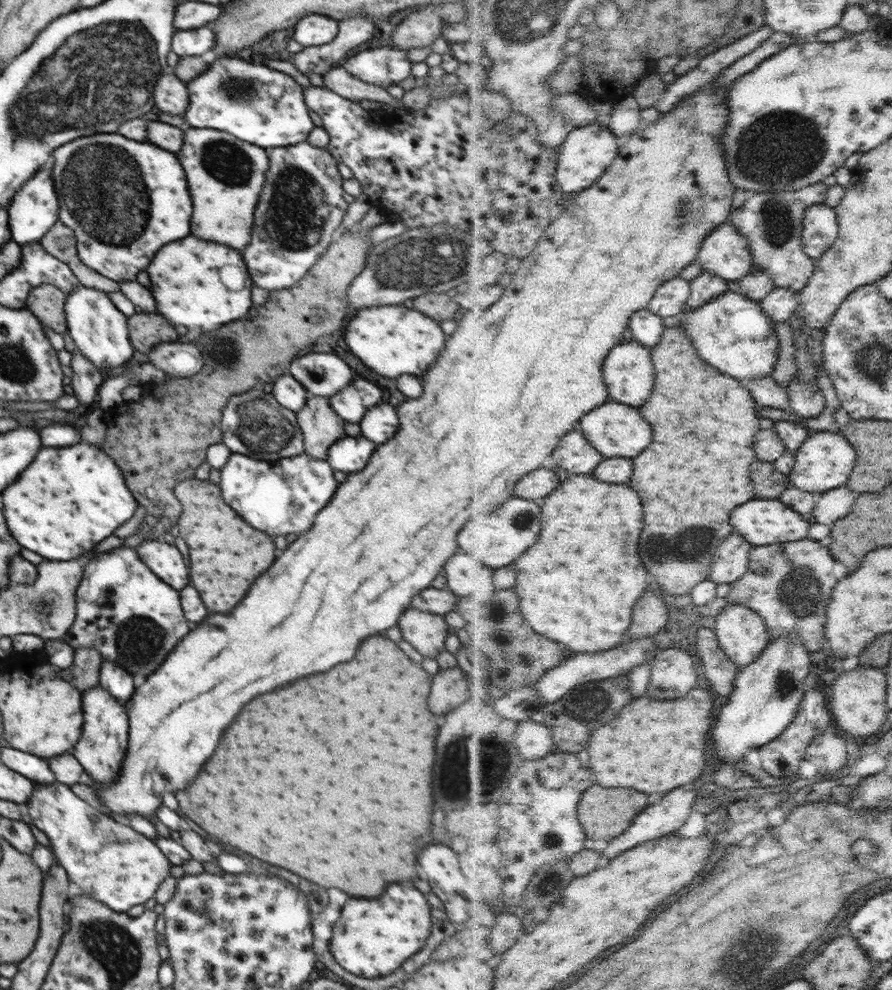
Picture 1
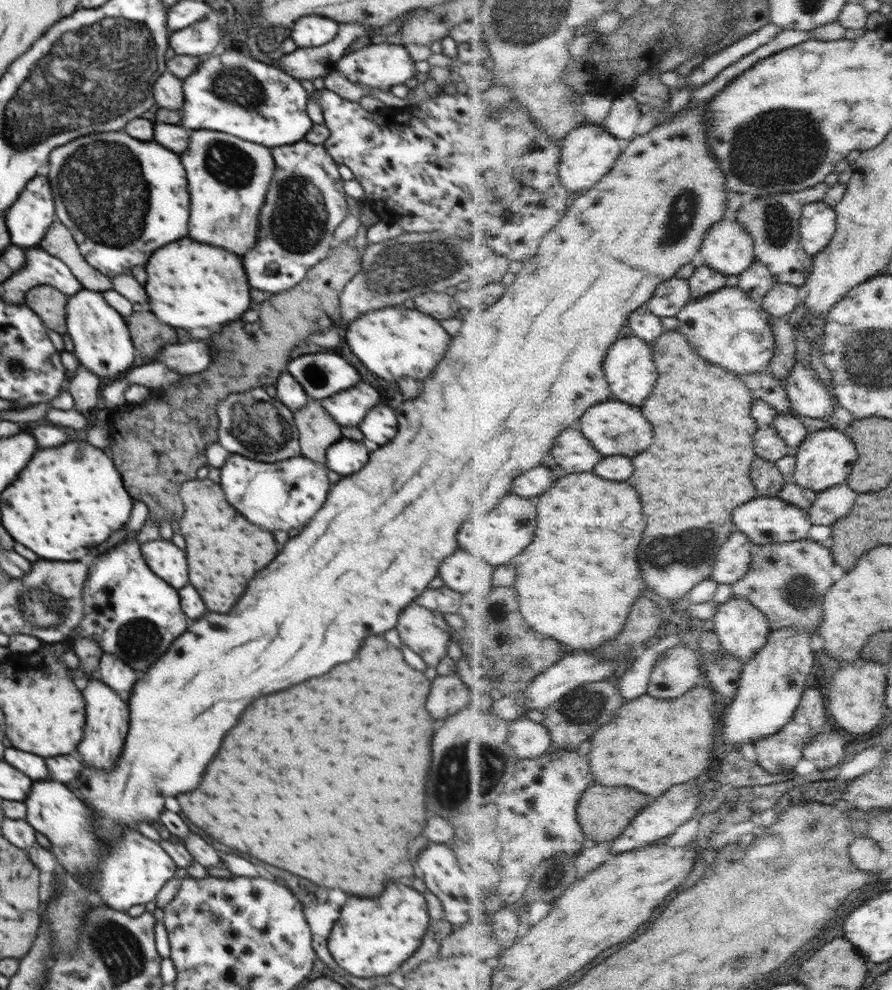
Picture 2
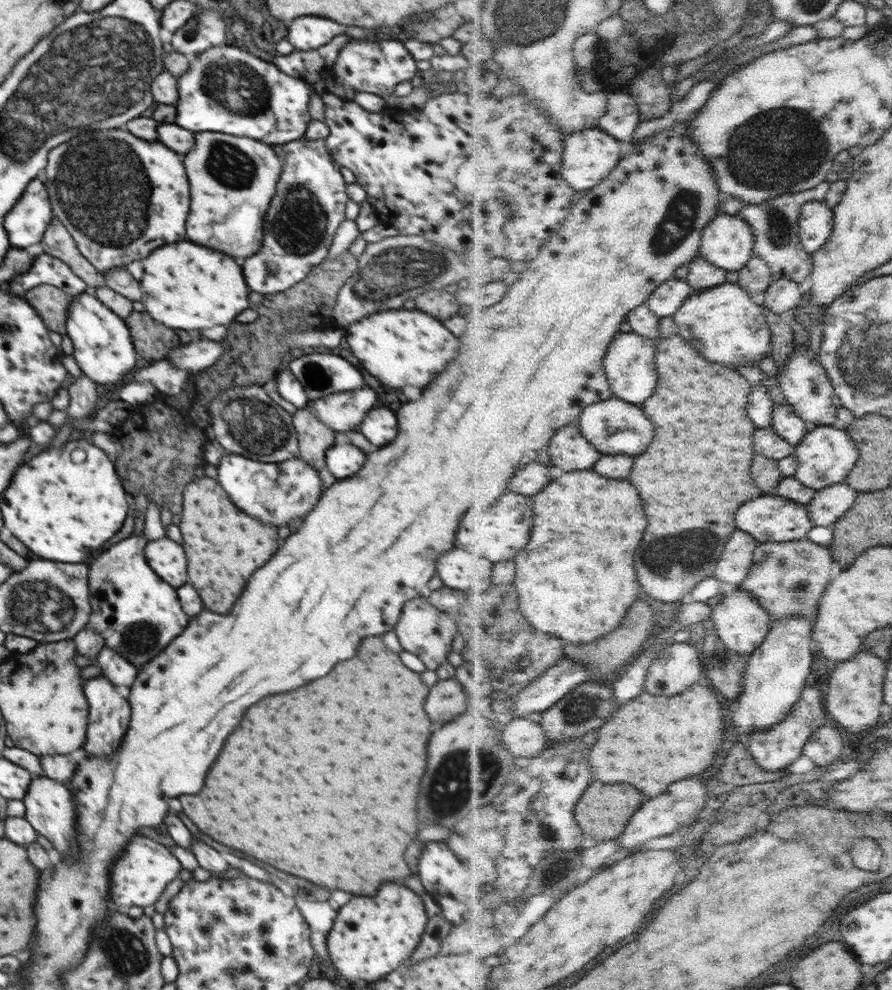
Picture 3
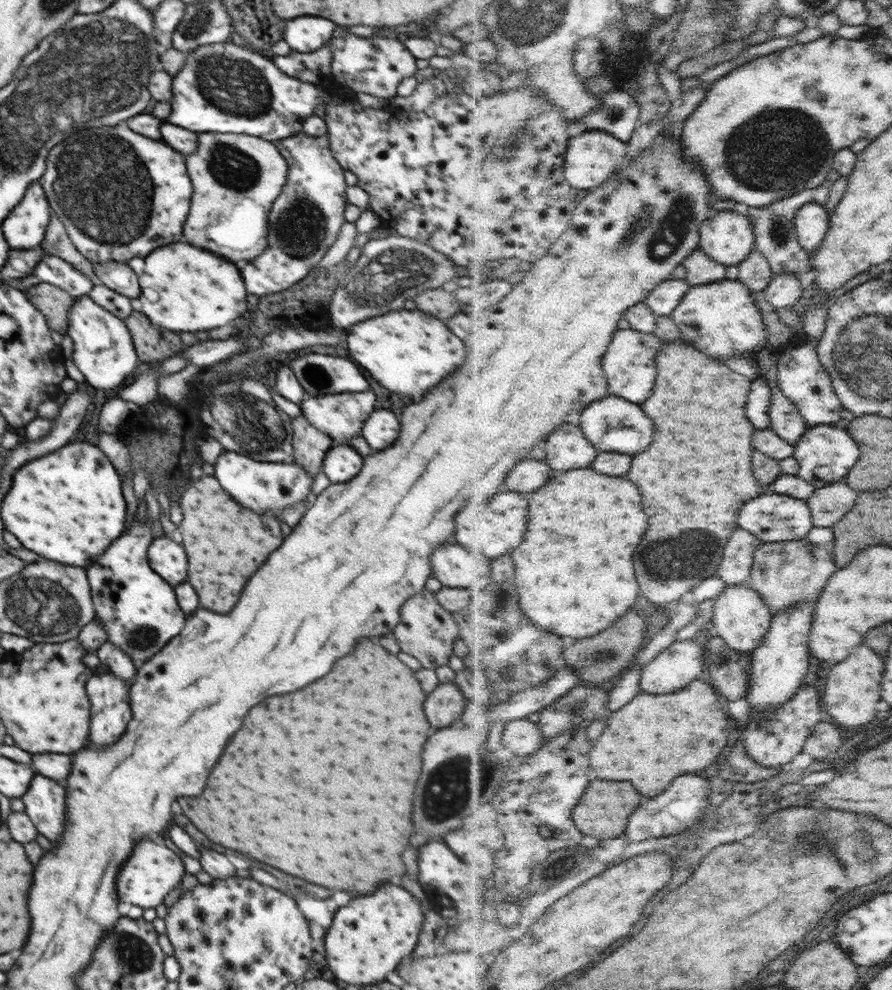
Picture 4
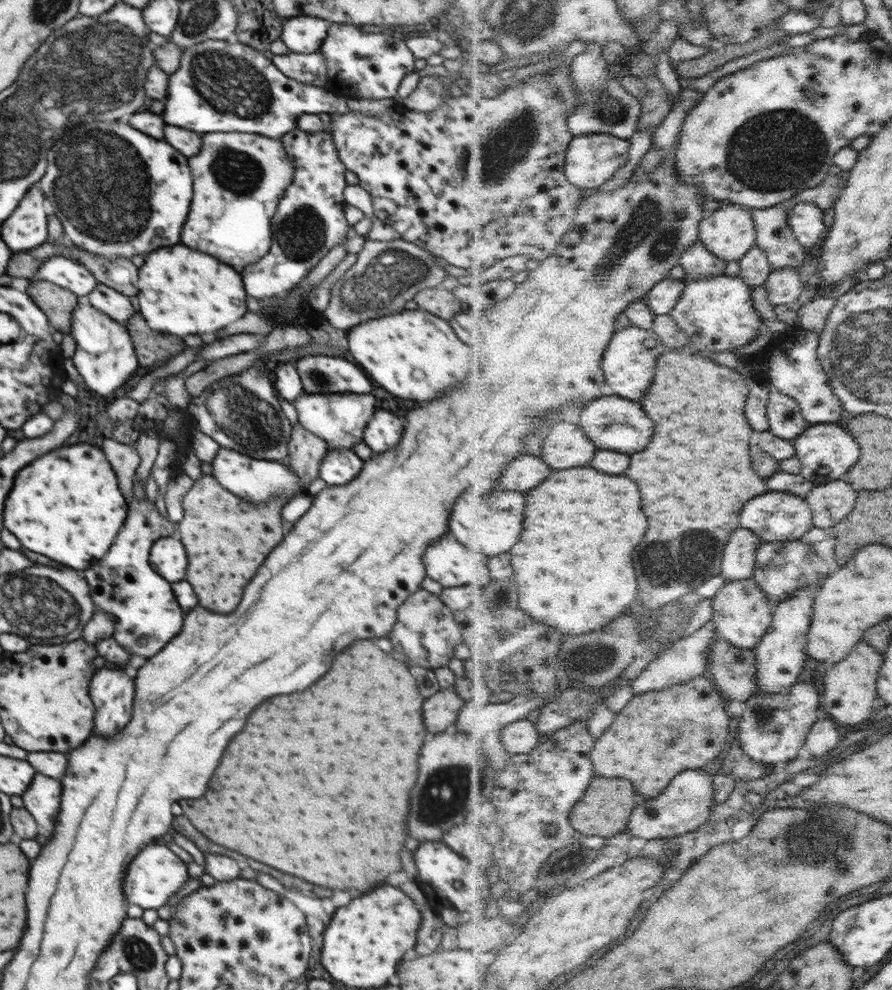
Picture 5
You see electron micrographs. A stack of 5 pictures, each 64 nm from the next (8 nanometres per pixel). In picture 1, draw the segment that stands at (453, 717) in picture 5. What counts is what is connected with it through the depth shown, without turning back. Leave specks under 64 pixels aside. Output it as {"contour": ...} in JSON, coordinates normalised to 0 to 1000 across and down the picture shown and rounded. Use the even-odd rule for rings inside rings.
{"contour":[[[512,671],[500,677],[493,676],[487,683],[480,715],[487,721],[500,721],[525,708],[527,704],[525,683]]]}

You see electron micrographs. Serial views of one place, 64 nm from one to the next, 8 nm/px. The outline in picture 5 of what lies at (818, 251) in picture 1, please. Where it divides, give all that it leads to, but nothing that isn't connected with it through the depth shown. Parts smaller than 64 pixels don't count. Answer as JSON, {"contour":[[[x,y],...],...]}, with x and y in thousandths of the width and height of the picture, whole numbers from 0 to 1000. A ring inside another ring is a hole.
{"contour":[[[901,204],[895,207],[887,206],[883,212],[886,212],[886,226],[904,251],[913,251],[922,244],[924,236],[930,233],[924,224],[926,214],[919,208]]]}

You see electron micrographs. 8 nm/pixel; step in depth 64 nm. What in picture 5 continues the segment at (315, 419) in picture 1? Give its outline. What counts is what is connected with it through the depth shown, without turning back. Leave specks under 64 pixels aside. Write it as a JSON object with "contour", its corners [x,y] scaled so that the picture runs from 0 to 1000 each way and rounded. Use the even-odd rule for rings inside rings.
{"contour":[[[340,428],[328,430],[318,469],[335,481],[337,497],[358,482],[360,467],[369,455],[365,444],[343,434]]]}

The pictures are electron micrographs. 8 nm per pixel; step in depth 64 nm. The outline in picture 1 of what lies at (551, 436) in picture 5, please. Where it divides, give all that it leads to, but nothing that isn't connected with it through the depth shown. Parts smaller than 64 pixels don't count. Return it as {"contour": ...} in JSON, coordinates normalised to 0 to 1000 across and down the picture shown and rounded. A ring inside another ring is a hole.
{"contour":[[[638,436],[630,443],[629,451],[624,453],[620,461],[624,465],[627,472],[635,473],[646,479],[661,479],[677,467],[675,461],[665,445],[657,440],[656,436]]]}

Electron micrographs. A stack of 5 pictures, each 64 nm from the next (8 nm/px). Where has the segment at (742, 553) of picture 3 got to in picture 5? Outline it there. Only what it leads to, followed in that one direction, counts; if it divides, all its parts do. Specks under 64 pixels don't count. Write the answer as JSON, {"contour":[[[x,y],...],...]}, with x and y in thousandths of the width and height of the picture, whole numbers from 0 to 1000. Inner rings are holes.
{"contour":[[[830,533],[821,540],[813,556],[811,581],[818,587],[836,586],[846,582],[849,562],[859,546],[840,533]]]}

